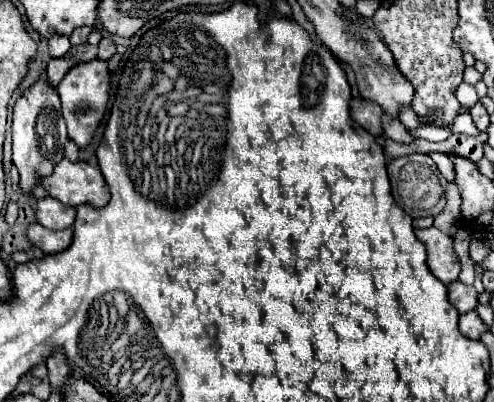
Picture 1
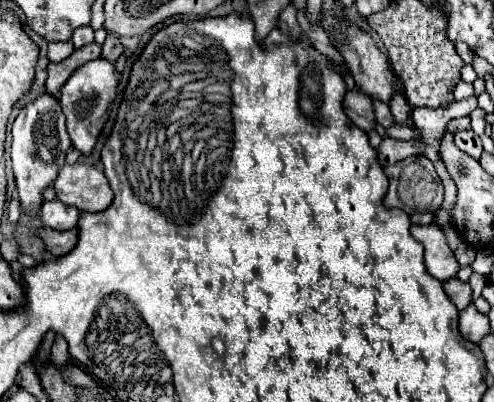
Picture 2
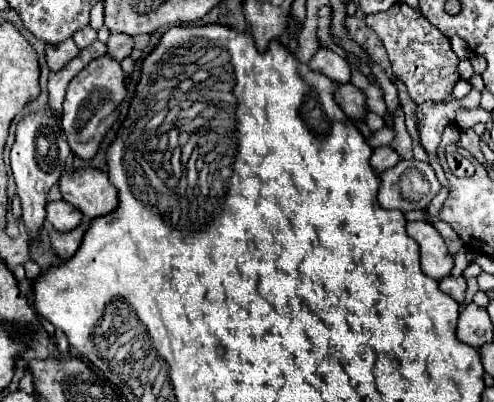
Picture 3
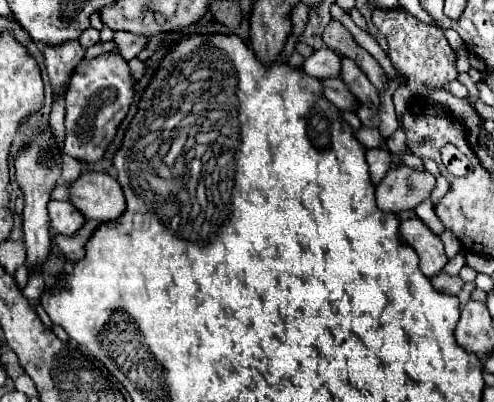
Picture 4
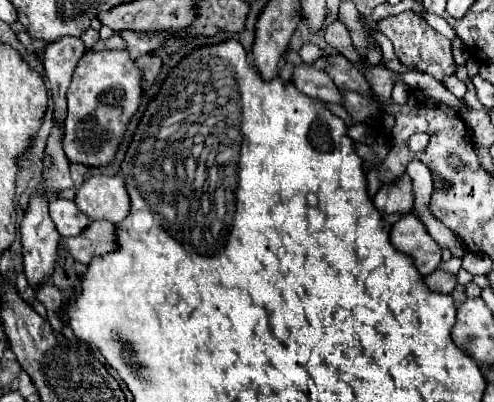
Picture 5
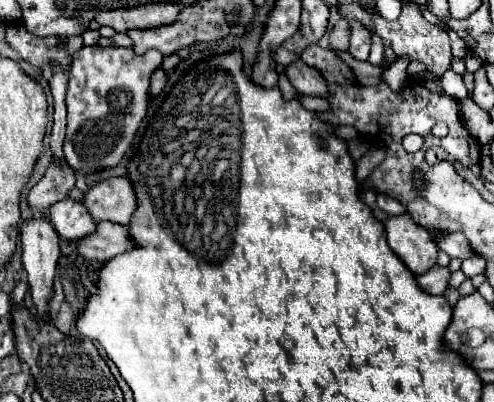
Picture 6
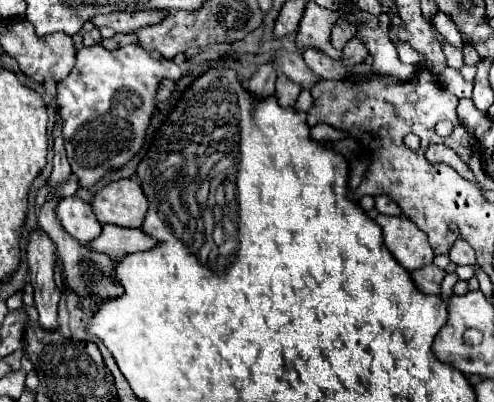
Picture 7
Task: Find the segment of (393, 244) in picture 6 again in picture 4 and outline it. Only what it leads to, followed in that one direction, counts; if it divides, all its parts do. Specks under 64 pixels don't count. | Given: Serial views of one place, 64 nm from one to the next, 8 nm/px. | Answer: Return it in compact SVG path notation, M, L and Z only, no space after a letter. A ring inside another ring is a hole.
M420 218L400 222L400 240L416 250L420 258L420 270L428 278L438 274L448 262L442 240Z

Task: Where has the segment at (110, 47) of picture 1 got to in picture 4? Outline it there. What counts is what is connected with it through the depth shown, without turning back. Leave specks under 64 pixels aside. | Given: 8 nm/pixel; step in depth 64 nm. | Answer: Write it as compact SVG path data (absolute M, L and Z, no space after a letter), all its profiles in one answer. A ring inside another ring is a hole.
M116 32L114 34L114 42L118 44L118 54L124 56L126 60L136 58L144 50L148 40L150 40L148 36L136 36L130 32Z

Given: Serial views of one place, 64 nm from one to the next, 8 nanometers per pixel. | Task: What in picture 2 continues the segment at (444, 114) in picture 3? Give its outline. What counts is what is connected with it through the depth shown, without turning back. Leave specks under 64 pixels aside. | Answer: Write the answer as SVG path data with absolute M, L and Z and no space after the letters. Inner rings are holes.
M476 94L460 100L460 102L452 102L452 106L442 106L442 108L414 108L414 124L420 130L420 140L424 144L424 156L428 160L432 160L440 182L444 186L444 208L438 214L438 222L444 226L450 226L448 220L448 212L452 210L452 202L456 202L456 186L448 174L448 170L444 168L440 156L438 156L438 148L440 148L440 140L444 136L444 130L448 126L448 122L452 118L460 118L460 116L470 116L472 110L478 108L478 98Z

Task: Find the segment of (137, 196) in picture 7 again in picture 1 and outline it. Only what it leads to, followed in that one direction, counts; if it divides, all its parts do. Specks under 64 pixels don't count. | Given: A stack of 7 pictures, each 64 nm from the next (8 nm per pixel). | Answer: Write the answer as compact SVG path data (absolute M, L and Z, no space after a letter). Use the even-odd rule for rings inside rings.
M64 158L54 168L54 174L48 176L48 180L42 180L42 186L52 198L68 206L90 204L102 208L110 200L102 172L86 162L70 162Z

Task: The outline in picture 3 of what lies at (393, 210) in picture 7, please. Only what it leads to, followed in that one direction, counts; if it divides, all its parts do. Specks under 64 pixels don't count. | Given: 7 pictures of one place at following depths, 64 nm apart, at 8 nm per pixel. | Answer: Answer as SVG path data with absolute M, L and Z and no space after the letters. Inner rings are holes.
M400 160L398 166L394 166L382 174L378 202L384 210L402 210L402 212L424 210L424 208L428 208L430 200L436 196L438 190L440 190L440 182L430 164L420 162L420 160ZM410 170L416 170L428 182L428 194L416 202L410 202L402 190L402 174L406 174Z

